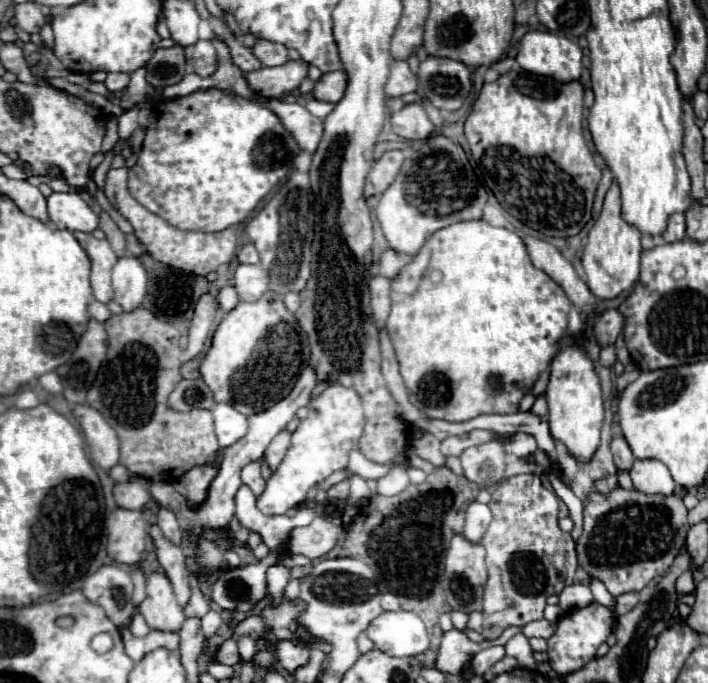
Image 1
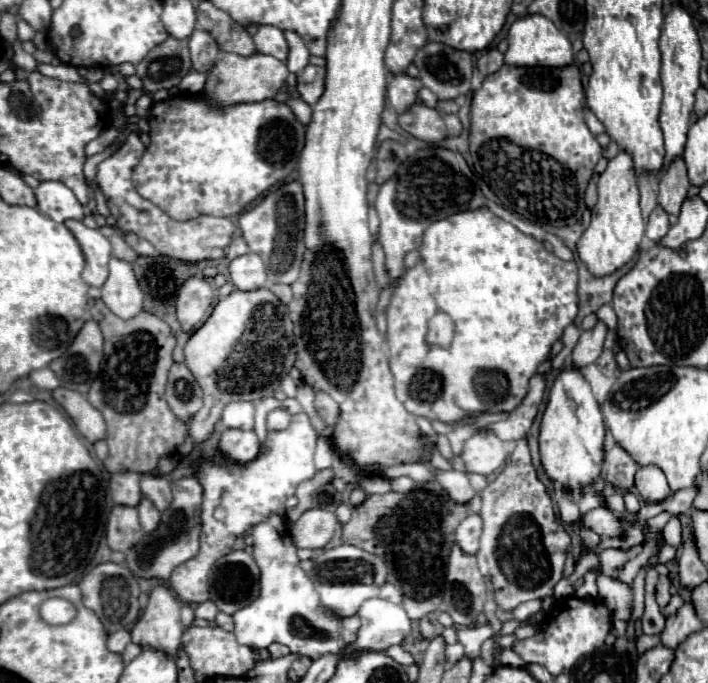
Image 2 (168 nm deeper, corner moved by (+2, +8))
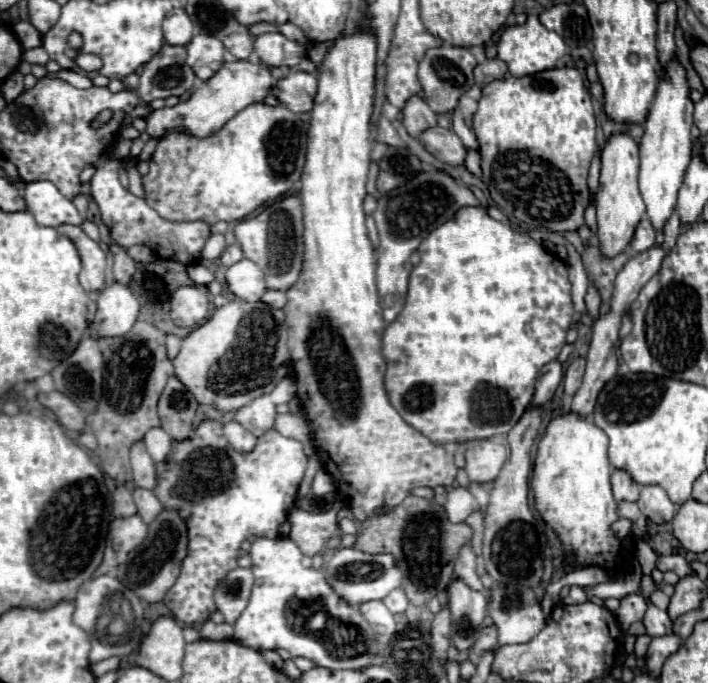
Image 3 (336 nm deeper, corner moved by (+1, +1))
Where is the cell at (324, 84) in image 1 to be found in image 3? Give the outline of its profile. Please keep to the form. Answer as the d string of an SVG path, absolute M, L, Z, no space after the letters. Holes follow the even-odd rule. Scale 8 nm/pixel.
M290 71L272 87L272 93L290 111L304 113L312 111L316 89L318 89L316 75L306 71Z

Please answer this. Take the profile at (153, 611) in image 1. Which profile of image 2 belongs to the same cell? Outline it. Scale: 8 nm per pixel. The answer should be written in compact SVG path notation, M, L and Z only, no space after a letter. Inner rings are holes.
M155 586L149 592L149 604L143 610L143 616L131 630L133 642L141 646L151 646L165 650L175 656L185 626L181 622L181 602L165 586Z

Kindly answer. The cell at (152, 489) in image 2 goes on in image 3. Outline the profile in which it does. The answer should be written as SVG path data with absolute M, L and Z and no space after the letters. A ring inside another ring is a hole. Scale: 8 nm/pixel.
M136 441L130 449L130 465L132 465L132 479L134 485L144 489L154 489L156 485L156 467L152 457L146 451L144 441Z

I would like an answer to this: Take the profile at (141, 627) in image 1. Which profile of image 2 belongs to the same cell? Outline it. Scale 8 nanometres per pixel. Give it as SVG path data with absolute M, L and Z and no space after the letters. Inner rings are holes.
M117 630L115 634L109 636L109 650L113 652L123 652L123 648L131 642L131 632L129 630Z

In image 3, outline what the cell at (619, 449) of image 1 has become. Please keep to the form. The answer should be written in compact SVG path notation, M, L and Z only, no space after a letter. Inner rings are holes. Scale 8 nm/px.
M614 469L612 471L612 491L614 491L616 501L638 501L640 485L632 481L626 471Z

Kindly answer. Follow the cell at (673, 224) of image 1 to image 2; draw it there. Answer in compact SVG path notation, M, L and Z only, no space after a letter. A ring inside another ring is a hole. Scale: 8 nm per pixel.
M657 206L657 208L651 212L651 216L649 216L649 224L647 224L645 236L651 238L651 240L655 240L655 242L659 242L659 240L669 232L669 228L671 228L671 224L669 224L669 214L667 214L661 206Z

